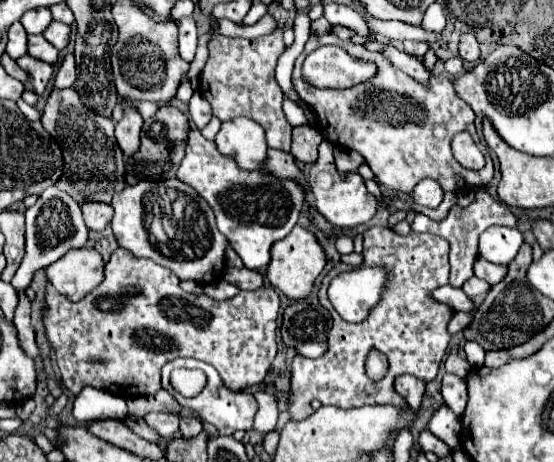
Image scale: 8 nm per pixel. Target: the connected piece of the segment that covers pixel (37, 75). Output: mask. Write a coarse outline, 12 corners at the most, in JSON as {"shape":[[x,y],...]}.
{"shape":[[19,57],[19,67],[29,75],[35,93],[47,87],[53,67],[45,61]]}

